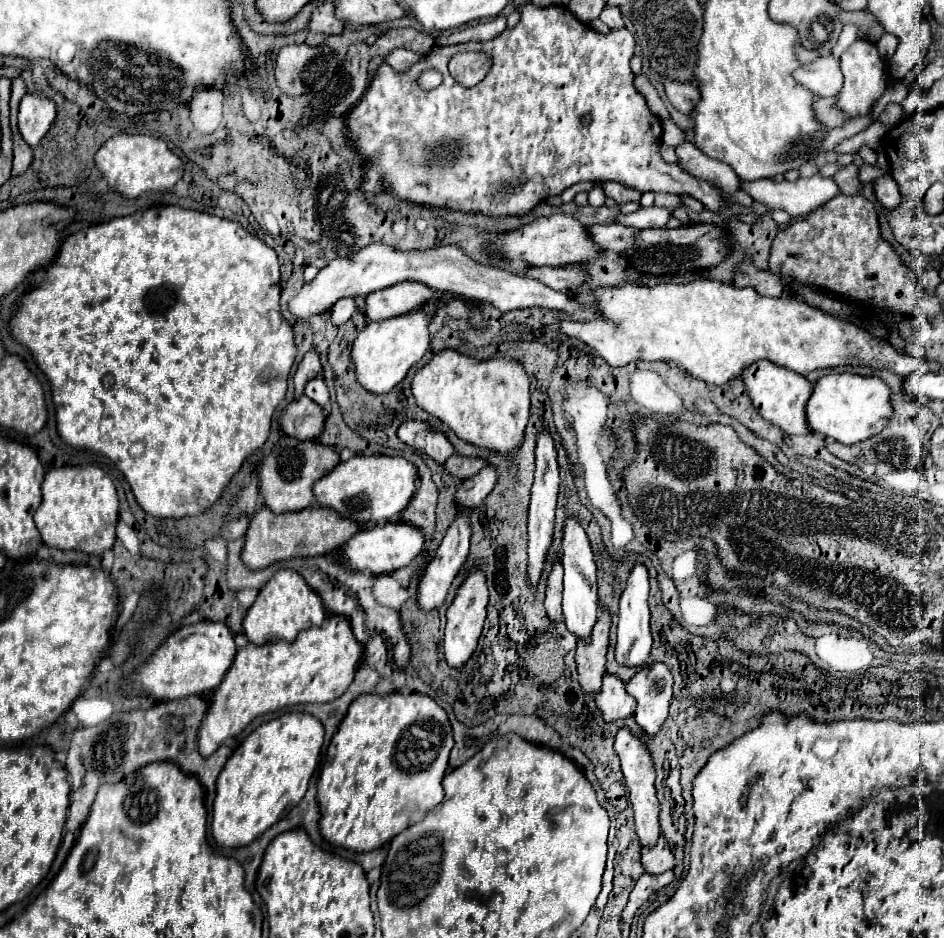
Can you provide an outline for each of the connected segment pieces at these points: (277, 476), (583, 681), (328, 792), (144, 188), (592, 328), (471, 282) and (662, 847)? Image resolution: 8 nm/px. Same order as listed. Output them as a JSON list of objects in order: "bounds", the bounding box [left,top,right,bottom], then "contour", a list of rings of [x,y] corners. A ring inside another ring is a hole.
[{"bounds":[260,438,340,512],"contour":[[[286,438],[280,444],[272,448],[272,452],[262,460],[260,466],[260,494],[266,500],[266,506],[276,512],[300,512],[302,508],[310,508],[314,504],[314,492],[312,486],[316,480],[320,480],[324,474],[328,474],[336,464],[340,462],[340,456],[334,448],[322,446],[316,440],[296,440],[296,438]]]},{"bounds":[576,606,610,694],"contour":[[[600,606],[600,616],[592,628],[590,640],[578,640],[576,644],[576,666],[578,666],[578,680],[584,692],[596,694],[600,690],[600,680],[606,664],[606,650],[608,650],[608,628],[610,628],[610,614],[606,606]]]},{"bounds":[318,694,452,852],"contour":[[[362,694],[358,696],[344,716],[338,732],[322,756],[322,770],[318,780],[318,806],[320,806],[320,832],[338,846],[370,852],[388,844],[396,834],[414,824],[426,810],[438,806],[444,798],[442,778],[448,768],[452,750],[452,728],[446,712],[422,694]]]},{"bounds":[94,134,184,198],"contour":[[[142,134],[112,136],[102,144],[94,160],[98,170],[104,174],[108,186],[126,198],[138,198],[140,194],[148,194],[148,192],[172,190],[184,172],[182,160],[168,150],[162,138],[142,136]]]},{"bounds":[560,280,922,386],"contour":[[[694,280],[694,282],[688,282],[688,284],[660,284],[660,286],[654,286],[654,288],[648,288],[648,286],[638,286],[638,284],[632,284],[632,282],[624,282],[620,286],[604,286],[604,288],[598,288],[594,294],[594,302],[596,302],[596,310],[600,314],[600,318],[594,318],[594,320],[578,320],[578,322],[570,322],[570,320],[562,320],[560,322],[560,332],[566,334],[568,338],[574,338],[574,340],[580,340],[584,344],[588,344],[592,350],[596,350],[606,362],[608,366],[612,368],[620,368],[620,366],[626,366],[630,362],[636,362],[636,360],[646,360],[646,362],[668,362],[668,364],[676,364],[680,366],[684,372],[688,372],[690,376],[706,382],[706,384],[712,384],[712,386],[726,386],[730,380],[736,380],[742,376],[742,370],[746,370],[750,364],[754,364],[756,360],[768,360],[772,364],[778,364],[782,368],[788,368],[800,376],[806,376],[808,372],[812,370],[820,370],[820,368],[838,368],[838,366],[868,366],[868,368],[886,368],[890,372],[896,372],[898,376],[902,378],[908,378],[910,374],[922,370],[922,360],[916,360],[912,356],[906,356],[906,354],[900,354],[896,352],[888,340],[878,340],[876,336],[872,336],[866,328],[862,326],[856,326],[854,322],[850,320],[842,320],[842,318],[836,318],[836,316],[830,316],[818,308],[812,308],[804,302],[798,302],[794,298],[768,298],[768,296],[762,296],[758,294],[754,288],[736,288],[732,284],[724,284],[724,282],[718,282],[718,280]]]},{"bounds":[290,244,580,318],"contour":[[[370,244],[356,254],[334,258],[328,266],[324,266],[318,272],[318,276],[312,282],[304,284],[302,290],[290,300],[290,312],[298,318],[308,318],[330,310],[340,298],[350,298],[350,296],[364,298],[370,292],[378,292],[402,282],[420,282],[434,292],[450,292],[474,302],[488,302],[502,312],[510,312],[516,308],[532,308],[532,306],[548,308],[548,310],[564,310],[564,312],[580,310],[580,304],[572,302],[568,294],[550,290],[548,286],[532,278],[510,274],[502,268],[478,264],[470,256],[466,256],[456,244],[438,246],[422,252],[420,250],[402,252],[386,244]]]},{"bounds":[642,836,674,874],"contour":[[[664,836],[658,838],[656,846],[642,848],[642,866],[648,874],[662,874],[662,872],[674,868],[674,856],[672,856],[670,846]]]}]

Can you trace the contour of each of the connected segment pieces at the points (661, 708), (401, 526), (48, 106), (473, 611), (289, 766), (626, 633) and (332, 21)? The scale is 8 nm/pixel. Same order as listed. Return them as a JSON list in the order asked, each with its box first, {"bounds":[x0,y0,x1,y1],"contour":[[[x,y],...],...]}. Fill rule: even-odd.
[{"bounds":[626,662,672,734],"contour":[[[654,662],[654,664],[644,666],[644,670],[636,672],[632,676],[632,680],[626,684],[626,692],[630,696],[634,696],[634,700],[636,700],[634,718],[636,718],[638,726],[646,734],[656,734],[668,716],[668,704],[672,698],[672,674],[670,674],[668,666],[662,662]]]},{"bounds":[342,522,426,576],"contour":[[[386,522],[382,526],[364,528],[356,536],[352,536],[352,540],[342,548],[342,558],[344,558],[344,562],[350,564],[352,570],[368,572],[372,576],[392,574],[392,572],[408,566],[416,556],[422,554],[424,540],[426,538],[418,528],[412,528],[404,522],[398,522],[398,524],[396,522]]]},{"bounds":[18,92,56,146],"contour":[[[26,92],[20,102],[18,130],[28,146],[36,146],[56,116],[56,104],[40,92]]]},{"bounds":[444,568,488,666],"contour":[[[472,568],[468,572],[468,576],[464,578],[464,582],[460,584],[454,602],[450,604],[450,608],[446,610],[446,636],[444,636],[444,654],[446,654],[446,662],[450,666],[460,666],[464,664],[464,660],[468,660],[468,656],[472,656],[472,652],[476,650],[484,620],[486,620],[486,606],[488,606],[488,586],[486,586],[486,576],[482,574],[482,570]]]},{"bounds":[214,712,324,848],"contour":[[[288,712],[256,728],[234,750],[216,780],[214,840],[226,848],[246,846],[298,806],[318,766],[322,742],[324,728],[320,720],[304,712]]]},{"bounds":[616,562,652,666],"contour":[[[636,562],[626,580],[624,592],[618,604],[618,626],[616,626],[616,660],[624,666],[642,666],[652,648],[650,634],[650,610],[648,610],[648,570],[644,564]]]},{"bounds":[308,2,342,36],"contour":[[[332,2],[320,4],[308,22],[308,30],[314,34],[324,34],[324,36],[334,36],[342,32],[342,24],[336,24],[336,18],[332,16]]]}]

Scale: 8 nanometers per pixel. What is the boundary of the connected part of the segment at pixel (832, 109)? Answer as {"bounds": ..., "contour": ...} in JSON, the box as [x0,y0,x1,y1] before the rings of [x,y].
{"bounds":[816,98,848,128],"contour":[[[816,98],[816,116],[826,128],[842,128],[848,122],[848,116],[836,106],[836,98]]]}

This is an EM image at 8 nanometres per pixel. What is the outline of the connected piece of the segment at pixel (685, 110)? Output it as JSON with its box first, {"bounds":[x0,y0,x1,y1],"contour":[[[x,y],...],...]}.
{"bounds":[664,78,698,114],"contour":[[[666,78],[664,92],[666,92],[666,98],[674,104],[674,108],[680,110],[682,114],[690,114],[692,108],[696,106],[698,92],[696,92],[696,86],[690,82],[676,82]]]}

